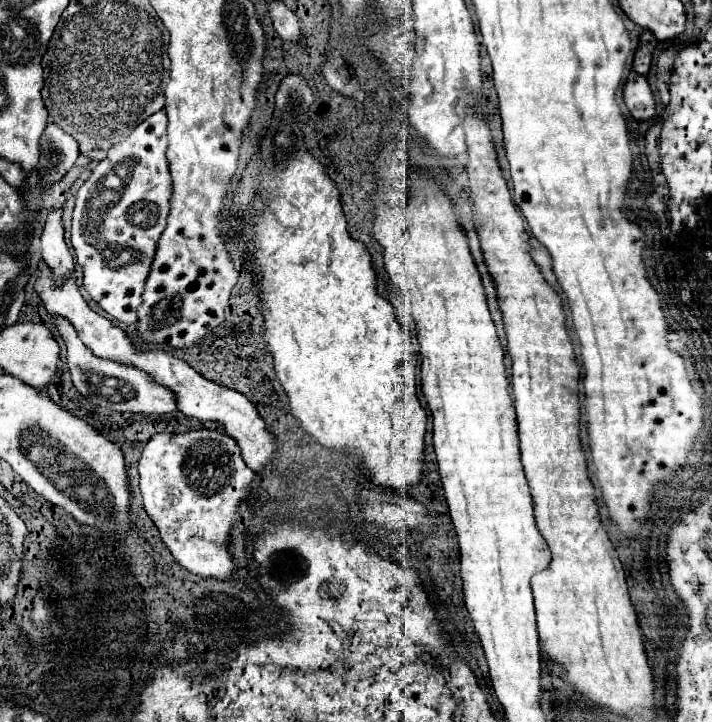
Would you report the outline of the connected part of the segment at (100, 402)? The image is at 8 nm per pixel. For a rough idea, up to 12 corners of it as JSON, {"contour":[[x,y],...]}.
{"contour":[[75,328],[67,344],[73,386],[93,404],[155,416],[177,412],[175,392],[147,372],[97,358]]}

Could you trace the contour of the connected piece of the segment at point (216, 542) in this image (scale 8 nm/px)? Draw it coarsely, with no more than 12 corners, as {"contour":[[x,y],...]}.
{"contour":[[223,430],[155,434],[141,494],[173,558],[231,582],[255,472]]}

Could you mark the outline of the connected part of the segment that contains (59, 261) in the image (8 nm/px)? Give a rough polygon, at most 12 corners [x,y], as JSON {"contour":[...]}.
{"contour":[[61,208],[41,234],[41,258],[63,278],[73,256],[63,238]]}

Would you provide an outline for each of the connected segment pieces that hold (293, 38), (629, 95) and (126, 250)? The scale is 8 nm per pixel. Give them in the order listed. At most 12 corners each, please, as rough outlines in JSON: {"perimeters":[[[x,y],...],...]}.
{"perimeters":[[[271,2],[273,26],[283,42],[301,44],[297,16],[283,2]],[[629,74],[623,100],[635,120],[655,116],[645,76]],[[167,116],[115,144],[75,196],[89,296],[135,324],[165,228]]]}

